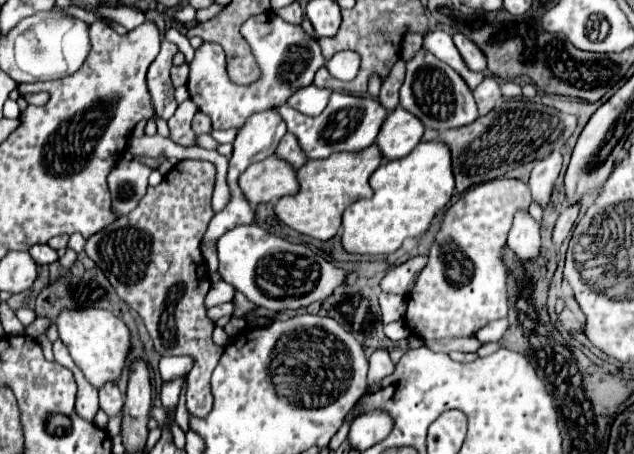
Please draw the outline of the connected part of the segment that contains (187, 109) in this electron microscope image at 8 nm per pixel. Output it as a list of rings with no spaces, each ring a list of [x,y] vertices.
[[[186,99],[184,103],[178,105],[176,113],[168,119],[168,127],[170,127],[170,139],[174,143],[180,145],[194,145],[194,133],[190,129],[192,115],[196,113],[196,105],[190,103],[190,99]]]

